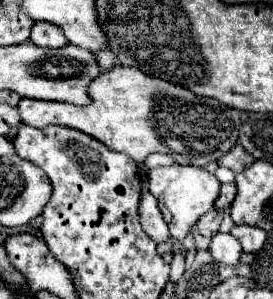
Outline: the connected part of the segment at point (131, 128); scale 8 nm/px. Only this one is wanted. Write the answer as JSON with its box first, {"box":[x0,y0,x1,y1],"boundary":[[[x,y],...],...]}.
{"box":[18,65,240,167],"boundary":[[[114,65],[102,71],[88,83],[90,105],[78,107],[58,101],[20,99],[18,111],[24,123],[46,129],[50,125],[64,125],[78,129],[112,151],[126,153],[136,163],[144,163],[150,153],[168,153],[180,165],[204,167],[218,161],[238,143],[240,115],[236,109],[222,105],[216,99],[198,97],[182,85],[146,75],[136,67]]]}

